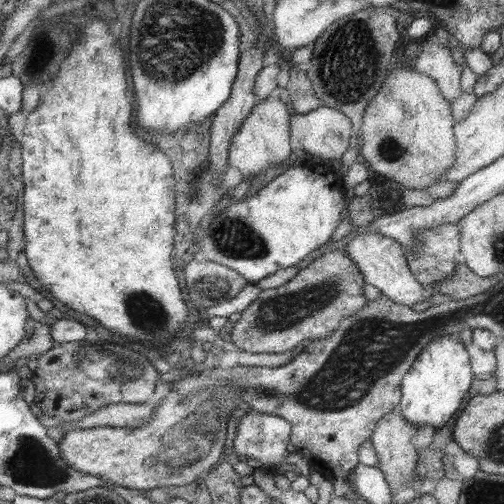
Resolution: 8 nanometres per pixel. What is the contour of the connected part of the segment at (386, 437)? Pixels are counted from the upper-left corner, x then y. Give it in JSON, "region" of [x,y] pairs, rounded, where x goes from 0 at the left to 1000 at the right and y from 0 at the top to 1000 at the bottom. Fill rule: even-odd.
{"region":[[[790,812],[766,819],[746,839],[736,873],[746,891],[750,929],[762,938],[774,972],[806,966],[823,942],[831,905],[817,881],[817,863],[825,859],[827,851]]]}

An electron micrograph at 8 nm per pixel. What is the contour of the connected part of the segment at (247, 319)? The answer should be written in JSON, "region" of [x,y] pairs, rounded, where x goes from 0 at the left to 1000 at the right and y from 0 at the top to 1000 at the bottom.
{"region":[[[681,496],[641,504],[607,532],[585,542],[575,560],[552,571],[518,575],[512,593],[504,595],[478,621],[478,631],[466,641],[458,659],[460,679],[476,694],[496,698],[496,702],[516,702],[516,698],[548,698],[552,702],[552,698],[583,694],[599,675],[639,675],[643,669],[651,669],[659,657],[671,655],[671,643],[679,633],[718,617],[722,605],[730,601],[730,593],[722,587],[722,563],[718,540],[692,510],[685,508]]]}

